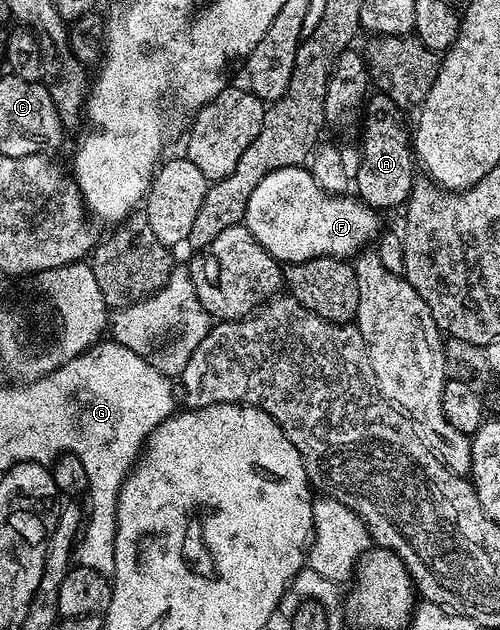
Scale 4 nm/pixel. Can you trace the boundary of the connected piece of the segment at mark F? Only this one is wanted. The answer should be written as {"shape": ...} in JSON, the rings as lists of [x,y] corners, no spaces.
{"shape":[[[299,165],[268,173],[268,177],[264,177],[260,185],[252,189],[252,197],[248,197],[244,224],[268,254],[285,265],[320,257],[349,260],[357,256],[379,238],[378,215],[379,212],[375,208],[353,194],[327,194],[314,179],[312,171]]]}

